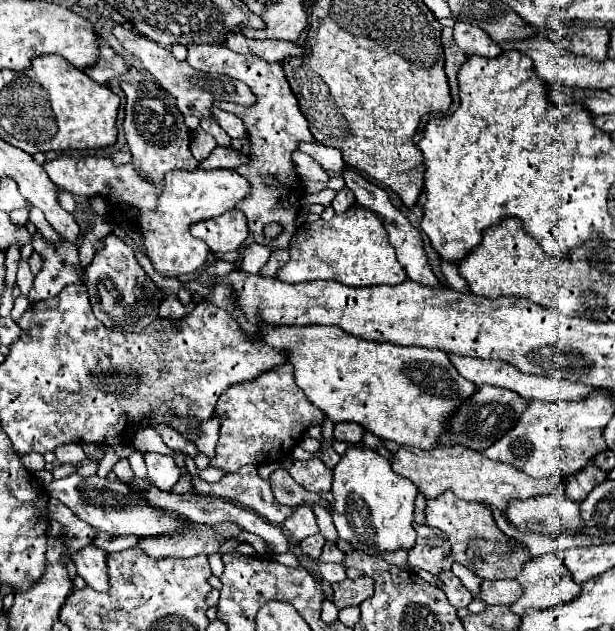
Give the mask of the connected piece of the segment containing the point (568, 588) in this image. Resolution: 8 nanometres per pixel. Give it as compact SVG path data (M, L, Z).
M546 553L546 555L540 555L540 557L534 557L534 559L526 561L520 577L516 577L516 579L524 587L524 593L514 605L510 605L510 609L518 615L524 615L524 609L528 609L528 607L550 609L550 607L568 603L568 601L572 601L580 595L580 585L572 579L572 575L568 571L568 567L564 565L562 557L558 557L556 553Z

